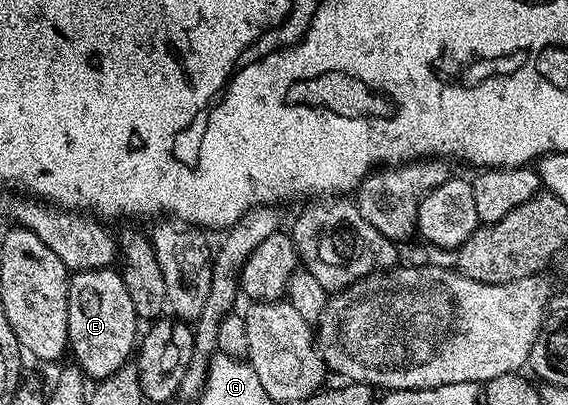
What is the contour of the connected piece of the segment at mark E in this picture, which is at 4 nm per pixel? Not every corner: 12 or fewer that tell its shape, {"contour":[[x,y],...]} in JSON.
{"contour":[[116,268],[69,278],[72,360],[89,379],[134,356],[139,318]]}

